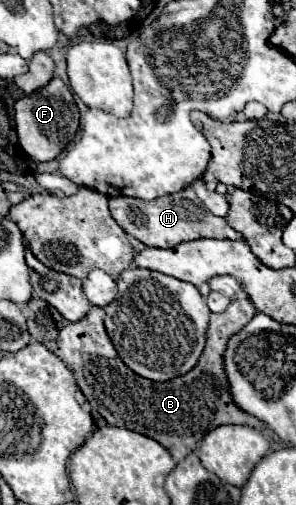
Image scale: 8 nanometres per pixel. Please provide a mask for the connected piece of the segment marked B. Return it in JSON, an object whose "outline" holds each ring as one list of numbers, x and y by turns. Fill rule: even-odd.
{"outline":[[239,298,233,300,225,312,211,314,207,342,199,364,175,380,159,382,159,386,151,384,149,380,141,380,121,362,103,328,103,308,99,306,91,306,85,318,79,322,69,322,63,326,63,330,59,330,59,348,55,354,75,374,75,380,85,398,109,424,129,428,157,440,179,462,197,448,207,432,221,424,247,424,253,428,263,428,263,422,251,414,245,414,233,404,223,370,223,350,227,338,239,332,255,316,255,312,255,304,249,298],[139,382,147,382,149,386,141,386]]}

